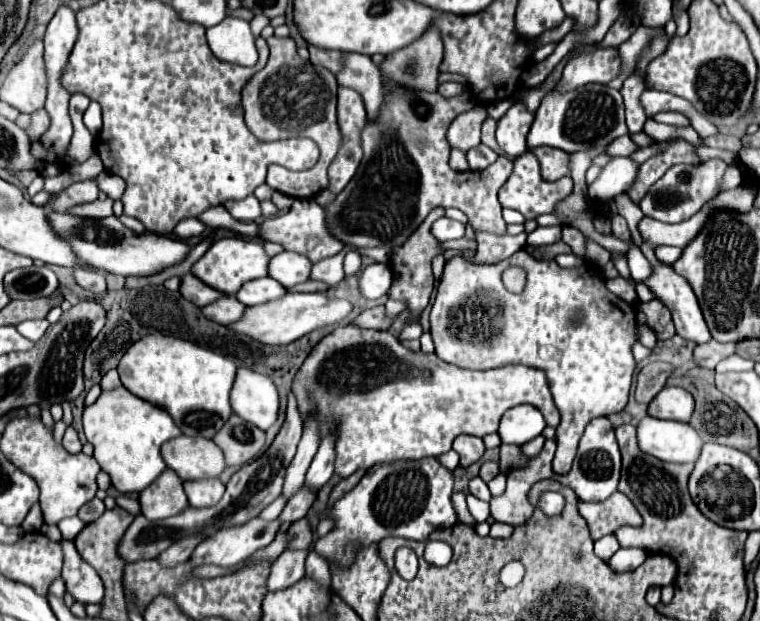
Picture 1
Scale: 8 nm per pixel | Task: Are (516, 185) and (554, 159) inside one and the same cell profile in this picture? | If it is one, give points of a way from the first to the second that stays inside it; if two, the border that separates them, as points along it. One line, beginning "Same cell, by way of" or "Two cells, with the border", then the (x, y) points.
Two cells, with the border (531, 148), (541, 165), (541, 176), (545, 180), (555, 181), (568, 175)

